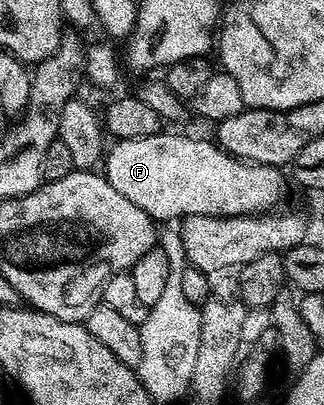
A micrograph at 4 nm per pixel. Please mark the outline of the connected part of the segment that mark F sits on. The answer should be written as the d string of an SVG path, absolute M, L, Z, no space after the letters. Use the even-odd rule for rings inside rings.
M161 130L150 138L116 140L113 148L111 145L107 149L102 172L118 194L130 198L134 206L146 210L146 214L157 222L176 222L186 216L243 216L273 211L284 196L284 176L280 173L283 171L275 164L249 164L239 160L208 140L175 136L168 130Z

